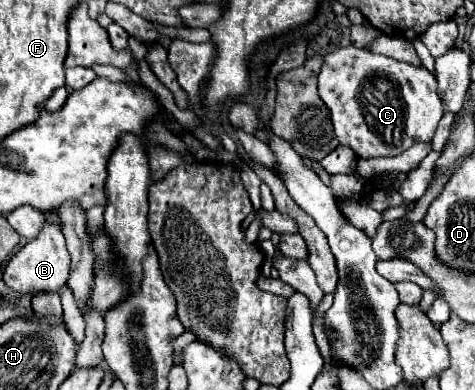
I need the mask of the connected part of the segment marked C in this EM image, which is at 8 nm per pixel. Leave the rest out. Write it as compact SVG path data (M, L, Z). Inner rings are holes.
M356 46L336 48L324 56L322 70L318 74L318 96L324 100L332 114L334 134L340 144L350 146L358 158L378 158L378 156L398 156L408 150L412 144L430 142L436 126L444 114L438 84L426 68L414 68L410 64L398 62L394 58L374 54Z

